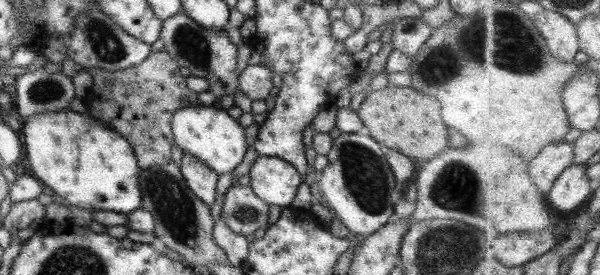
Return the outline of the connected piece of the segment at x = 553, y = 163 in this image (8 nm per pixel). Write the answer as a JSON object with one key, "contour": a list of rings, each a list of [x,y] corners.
{"contour":[[[565,141],[555,142],[549,145],[546,145],[541,153],[530,161],[530,174],[534,179],[534,182],[538,184],[539,189],[544,191],[547,195],[552,187],[555,185],[559,176],[567,169],[574,164],[574,145],[573,143],[567,143]]]}

